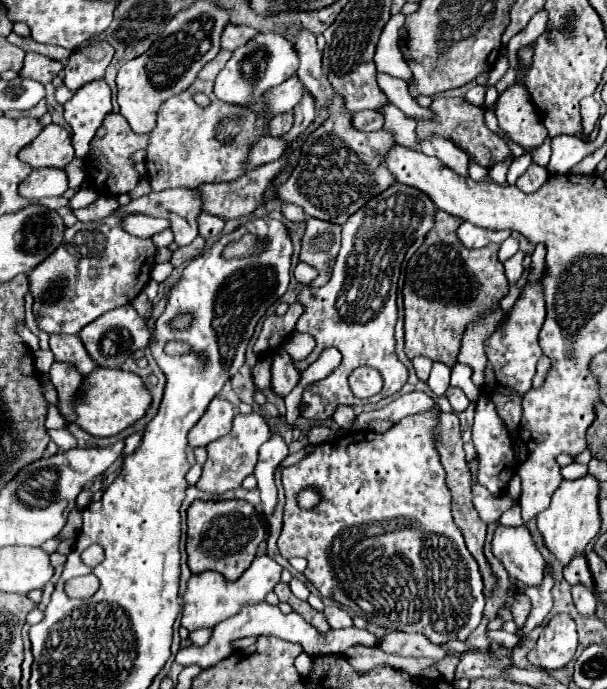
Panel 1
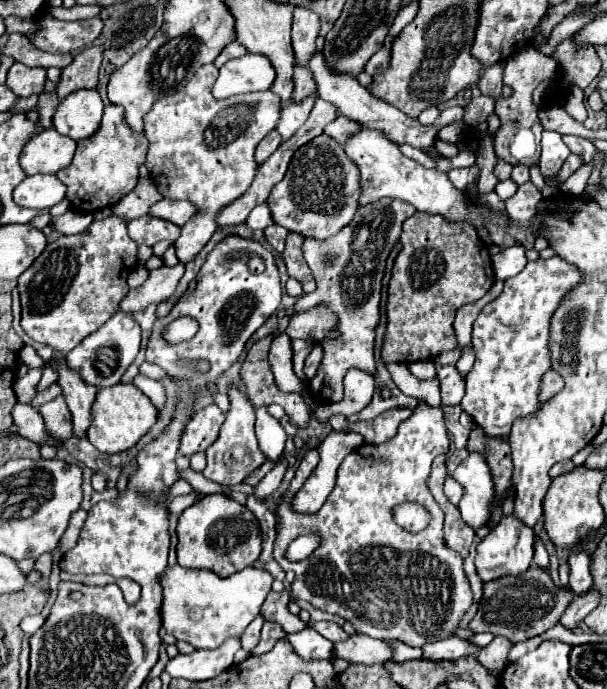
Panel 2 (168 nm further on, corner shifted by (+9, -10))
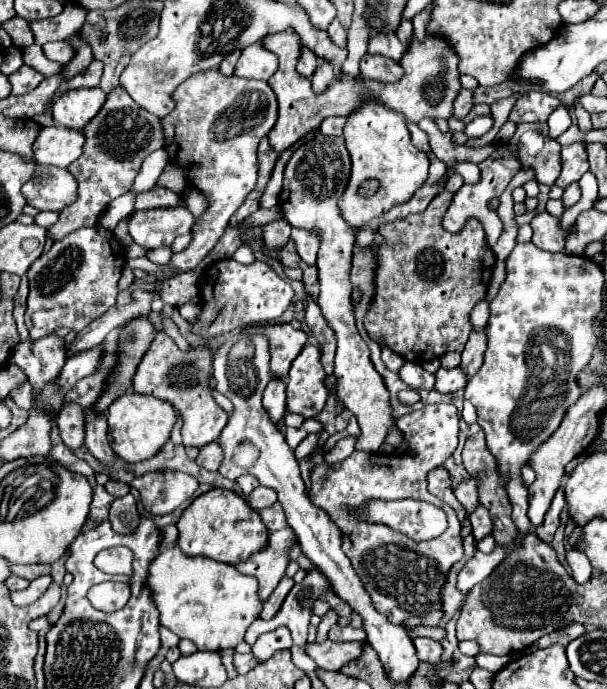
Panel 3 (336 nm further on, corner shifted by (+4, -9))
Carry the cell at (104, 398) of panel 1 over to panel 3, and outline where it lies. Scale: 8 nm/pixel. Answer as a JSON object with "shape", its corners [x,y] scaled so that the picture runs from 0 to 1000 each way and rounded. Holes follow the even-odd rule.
{"shape":[[[208,569],[178,592],[178,624],[185,633],[188,656],[208,671],[234,671],[264,656],[264,650],[280,639],[280,627],[290,615],[290,595],[283,586],[231,575],[224,569]]]}

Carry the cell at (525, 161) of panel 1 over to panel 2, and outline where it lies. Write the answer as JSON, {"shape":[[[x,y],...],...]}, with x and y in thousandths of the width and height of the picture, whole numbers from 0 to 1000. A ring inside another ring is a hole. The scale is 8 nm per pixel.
{"shape":[[[835,260],[835,263],[822,263],[819,266],[819,271],[815,271],[815,277],[819,277],[819,283],[832,292],[832,289],[839,289],[848,277],[852,277],[852,266],[845,263],[845,260]]]}

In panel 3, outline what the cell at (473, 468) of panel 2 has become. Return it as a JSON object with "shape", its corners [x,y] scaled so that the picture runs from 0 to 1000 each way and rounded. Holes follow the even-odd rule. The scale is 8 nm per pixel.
{"shape":[[[787,734],[778,743],[774,758],[778,758],[778,775],[784,784],[794,784],[797,778],[804,778],[811,772],[811,755],[807,755],[807,746],[797,734]]]}

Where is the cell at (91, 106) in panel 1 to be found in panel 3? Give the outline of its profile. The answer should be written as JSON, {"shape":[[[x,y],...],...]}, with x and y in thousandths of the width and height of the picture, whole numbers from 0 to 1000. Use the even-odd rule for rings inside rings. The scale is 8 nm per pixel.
{"shape":[[[109,131],[86,151],[89,180],[105,186],[135,189],[168,157],[175,148],[175,136],[158,131]]]}

